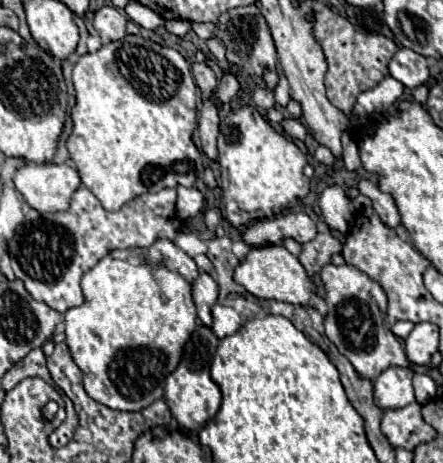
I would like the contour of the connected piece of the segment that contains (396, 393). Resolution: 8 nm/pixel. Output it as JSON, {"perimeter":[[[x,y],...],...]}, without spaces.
{"perimeter":[[[390,368],[374,380],[374,404],[382,410],[404,408],[414,402],[412,370]]]}

